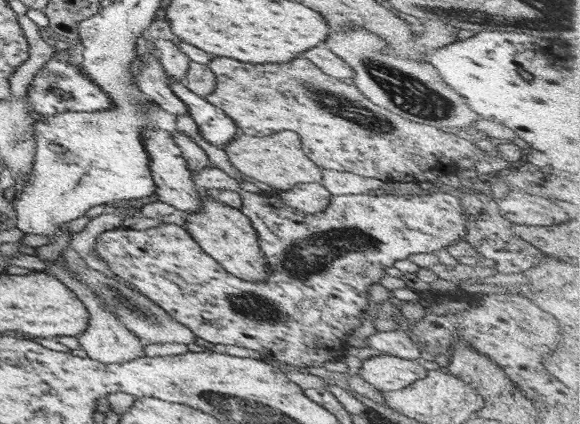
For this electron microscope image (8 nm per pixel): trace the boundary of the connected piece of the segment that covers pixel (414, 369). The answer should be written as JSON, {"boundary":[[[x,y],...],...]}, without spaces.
{"boundary":[[[383,354],[360,362],[359,377],[381,393],[401,389],[413,381],[425,377],[428,366],[421,361]]]}

